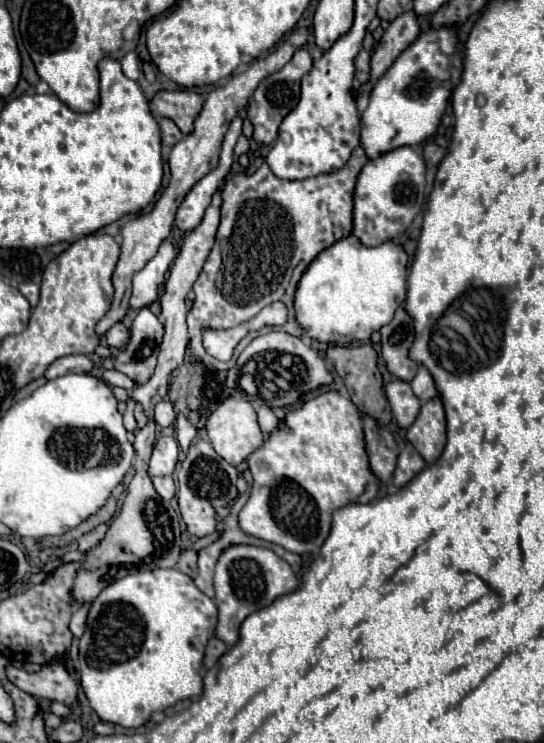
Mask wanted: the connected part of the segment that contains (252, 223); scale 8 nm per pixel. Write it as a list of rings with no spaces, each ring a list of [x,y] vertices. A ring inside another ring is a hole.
[[[357,147],[349,161],[331,173],[301,181],[283,181],[273,175],[267,163],[263,163],[253,175],[233,175],[223,187],[221,213],[231,217],[233,227],[221,235],[223,253],[223,285],[217,301],[197,301],[197,283],[193,285],[195,299],[187,313],[189,327],[189,349],[201,360],[205,369],[224,372],[233,367],[236,359],[228,362],[217,361],[209,355],[201,343],[201,329],[229,329],[239,323],[253,319],[265,305],[281,301],[289,309],[287,323],[281,331],[299,337],[301,329],[295,321],[293,293],[307,265],[329,245],[351,235],[353,229],[353,189],[359,171],[367,163],[367,155]],[[229,233],[229,235],[227,235]],[[197,339],[197,343],[195,343]]]

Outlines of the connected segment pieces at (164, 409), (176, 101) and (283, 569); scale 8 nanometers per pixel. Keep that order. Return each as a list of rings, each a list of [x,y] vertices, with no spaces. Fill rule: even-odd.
[[[159,401],[155,405],[155,419],[157,419],[157,425],[161,427],[171,427],[173,425],[173,419],[175,419],[175,411],[173,411],[173,405],[169,401]]]
[[[159,91],[151,99],[153,117],[169,117],[183,135],[193,131],[193,121],[203,107],[203,99],[193,91]]]
[[[233,545],[225,549],[215,567],[215,599],[219,609],[215,637],[231,647],[233,643],[237,643],[237,631],[245,615],[259,611],[261,607],[267,607],[273,599],[277,599],[277,595],[293,591],[297,583],[299,581],[291,567],[283,559],[279,559],[271,549],[253,545]]]

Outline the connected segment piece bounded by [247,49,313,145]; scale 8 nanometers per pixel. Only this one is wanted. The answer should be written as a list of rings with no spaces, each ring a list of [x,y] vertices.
[[[299,49],[293,59],[283,67],[279,69],[277,73],[271,73],[269,77],[265,77],[255,93],[253,93],[253,99],[249,101],[249,109],[247,109],[247,117],[251,119],[255,131],[253,131],[253,139],[259,143],[259,145],[271,145],[275,139],[277,139],[277,129],[283,121],[283,117],[293,111],[293,107],[297,105],[297,99],[299,99],[299,81],[305,73],[309,73],[311,69],[311,55],[305,51],[305,49]]]

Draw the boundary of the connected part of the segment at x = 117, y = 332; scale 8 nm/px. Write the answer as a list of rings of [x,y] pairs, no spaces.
[[[118,322],[105,333],[105,341],[111,349],[123,349],[125,343],[129,341],[129,329],[123,325],[123,323]]]

